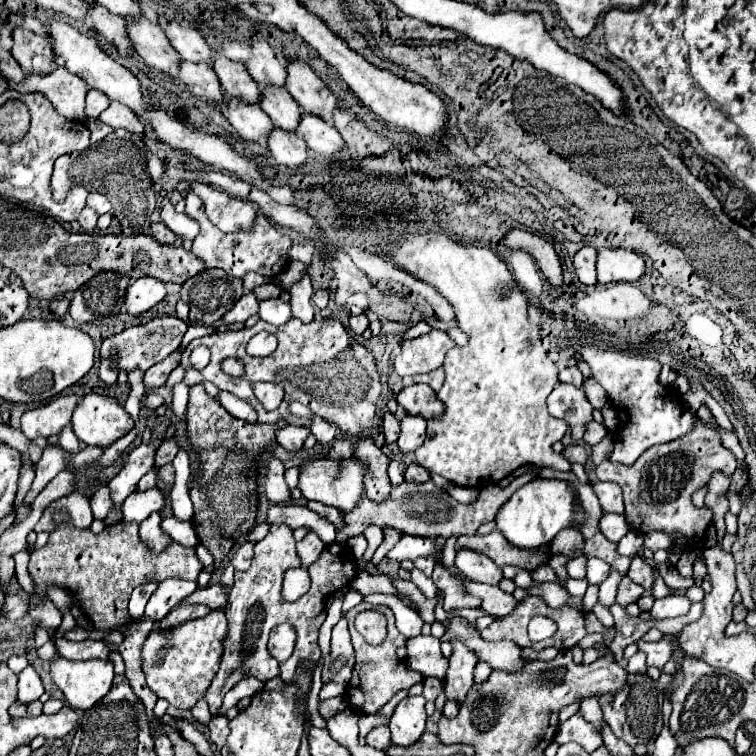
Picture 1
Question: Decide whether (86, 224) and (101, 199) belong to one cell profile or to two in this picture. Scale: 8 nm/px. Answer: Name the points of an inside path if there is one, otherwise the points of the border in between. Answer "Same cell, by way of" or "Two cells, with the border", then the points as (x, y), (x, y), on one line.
Two cells, with the border (86, 205), (89, 208), (95, 210), (95, 212), (97, 212), (97, 214), (100, 215)

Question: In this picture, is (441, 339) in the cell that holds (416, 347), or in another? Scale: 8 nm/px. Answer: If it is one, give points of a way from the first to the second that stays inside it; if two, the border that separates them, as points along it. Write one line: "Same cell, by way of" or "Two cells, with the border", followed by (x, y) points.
Same cell, by way of (428, 345)

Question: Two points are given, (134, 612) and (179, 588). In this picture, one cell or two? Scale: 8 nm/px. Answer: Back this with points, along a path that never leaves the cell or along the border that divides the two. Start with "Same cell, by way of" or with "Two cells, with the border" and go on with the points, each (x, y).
Two cells, with the border (144, 617), (147, 602), (157, 589), (158, 583)

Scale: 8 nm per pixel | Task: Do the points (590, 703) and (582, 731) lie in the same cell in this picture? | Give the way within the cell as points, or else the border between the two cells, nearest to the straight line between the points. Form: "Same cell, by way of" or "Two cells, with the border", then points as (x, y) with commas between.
Two cells, with the border (577, 714), (579, 714), (579, 716), (582, 716), (587, 722), (590, 722), (595, 727), (595, 730), (600, 735), (602, 735)

